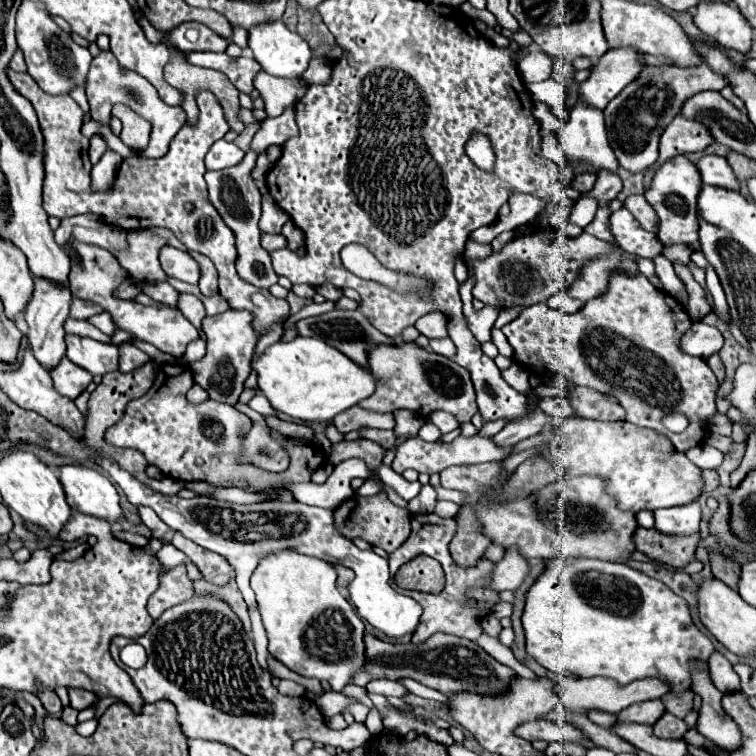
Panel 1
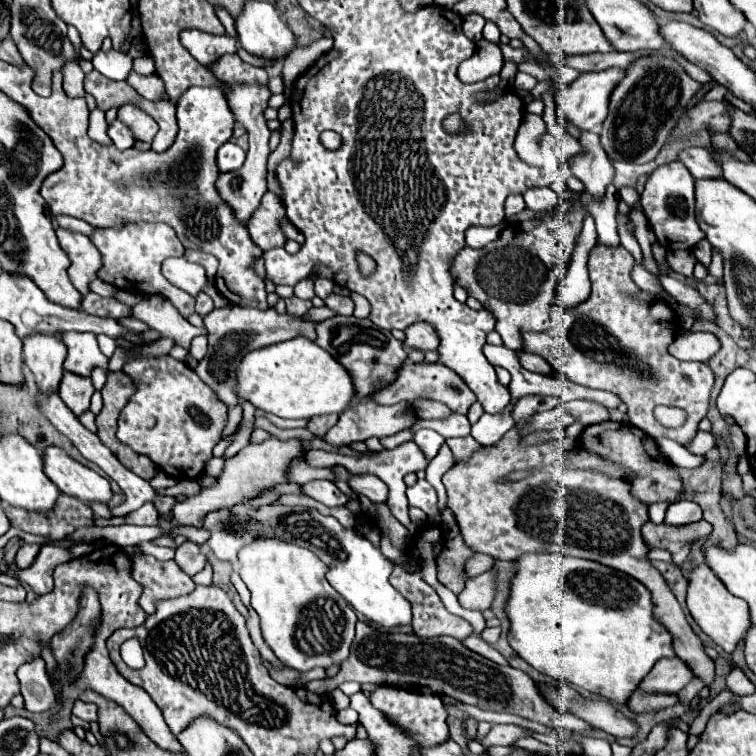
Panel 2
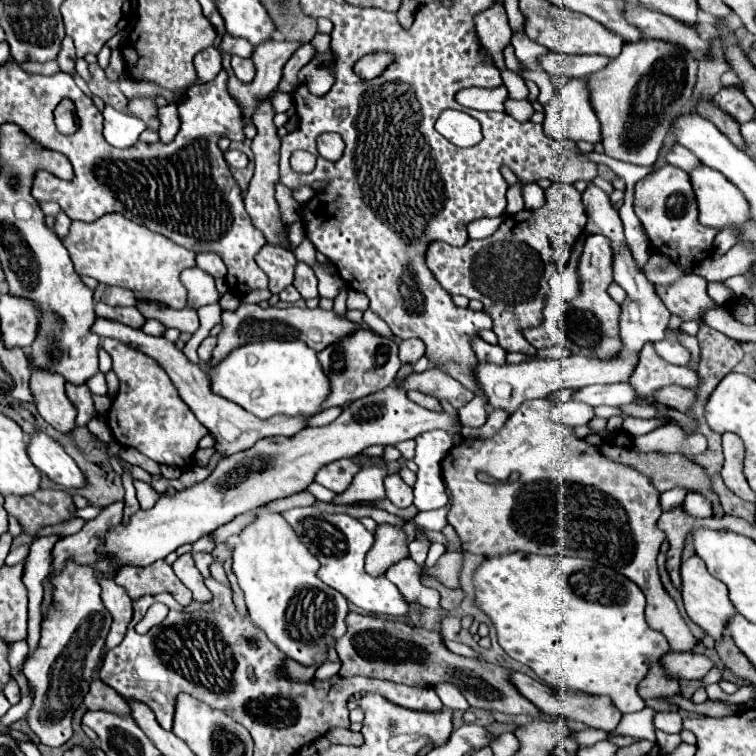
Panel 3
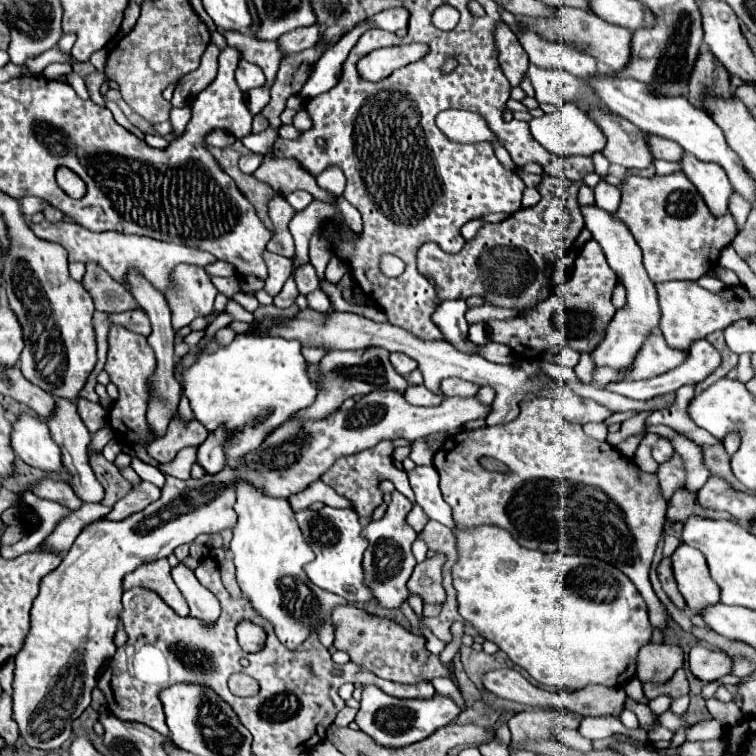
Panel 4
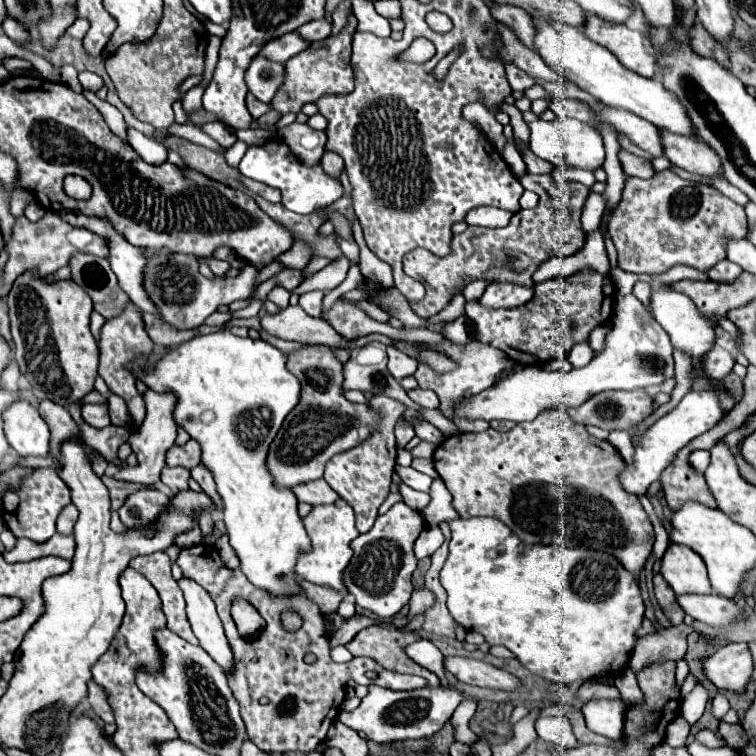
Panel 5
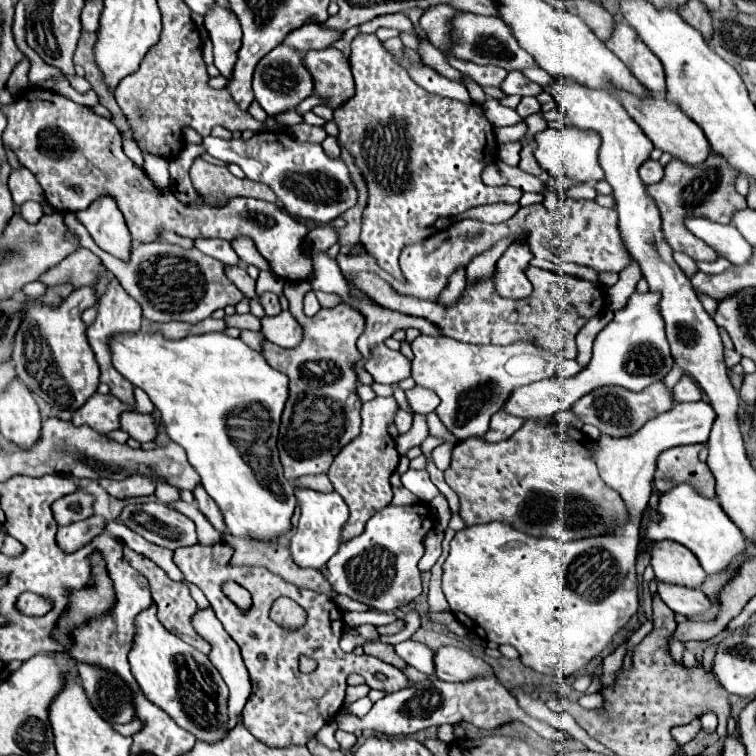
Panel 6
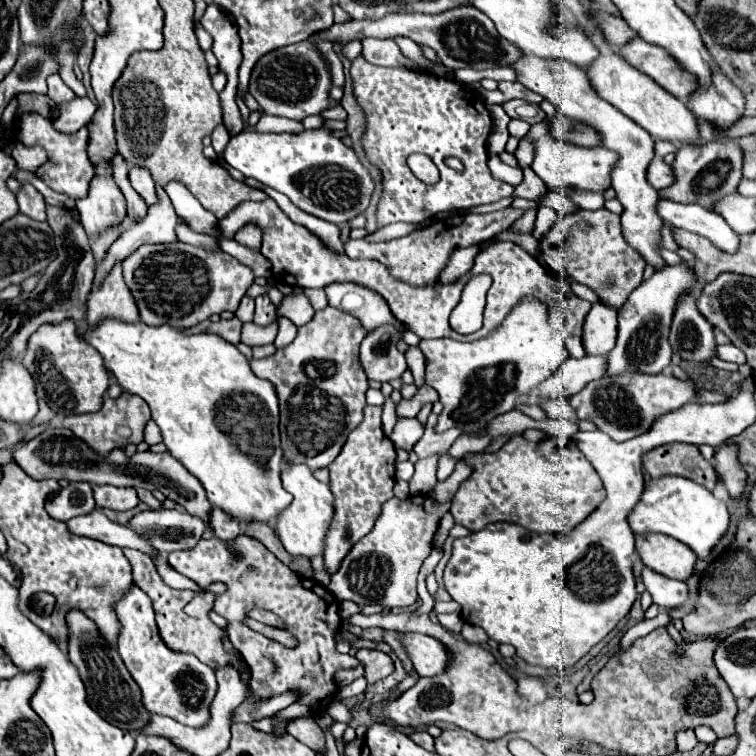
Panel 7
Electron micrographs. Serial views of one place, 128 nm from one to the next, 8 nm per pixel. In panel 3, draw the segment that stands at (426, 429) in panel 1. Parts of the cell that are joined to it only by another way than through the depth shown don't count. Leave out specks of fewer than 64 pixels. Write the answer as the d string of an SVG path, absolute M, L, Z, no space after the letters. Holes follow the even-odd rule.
M444 430L424 432L416 438L416 456L418 480L414 484L414 506L422 510L436 510L448 504L446 488L440 474L440 456L452 448L452 436Z

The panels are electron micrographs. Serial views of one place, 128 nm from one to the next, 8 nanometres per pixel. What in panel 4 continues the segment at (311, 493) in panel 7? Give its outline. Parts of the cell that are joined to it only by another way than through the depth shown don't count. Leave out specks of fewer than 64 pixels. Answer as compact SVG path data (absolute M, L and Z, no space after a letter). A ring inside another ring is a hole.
M324 506L318 512L314 510L300 510L296 512L298 526L306 538L306 542L312 546L316 560L308 566L304 566L306 576L322 590L328 590L332 594L338 594L352 602L368 602L372 600L372 594L362 584L362 554L368 546L368 542L362 538L362 526L352 508L330 508Z

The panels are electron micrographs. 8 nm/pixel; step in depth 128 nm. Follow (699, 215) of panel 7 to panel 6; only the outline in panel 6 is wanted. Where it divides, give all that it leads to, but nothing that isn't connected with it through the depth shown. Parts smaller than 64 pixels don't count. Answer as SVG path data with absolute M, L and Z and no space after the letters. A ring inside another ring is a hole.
M696 216L684 220L684 226L694 236L704 240L718 256L730 260L732 264L746 264L752 254L752 246L730 224L718 224L708 218Z

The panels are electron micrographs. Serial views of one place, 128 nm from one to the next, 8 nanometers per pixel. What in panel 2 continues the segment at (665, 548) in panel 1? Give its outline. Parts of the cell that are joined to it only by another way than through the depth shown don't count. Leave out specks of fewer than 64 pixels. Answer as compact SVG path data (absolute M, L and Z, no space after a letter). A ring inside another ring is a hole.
M706 520L686 524L686 526L670 526L670 524L652 524L646 522L642 528L642 536L646 542L650 542L650 548L666 548L672 554L672 560L676 566L680 566L690 552L690 546L694 540L700 540L702 536L710 534L710 524Z

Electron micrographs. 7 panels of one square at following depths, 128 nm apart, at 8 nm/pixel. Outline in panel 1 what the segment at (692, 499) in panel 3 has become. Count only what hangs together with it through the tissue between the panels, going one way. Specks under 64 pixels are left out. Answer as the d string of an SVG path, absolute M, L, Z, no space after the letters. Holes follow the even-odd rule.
M690 502L686 506L660 508L654 512L654 516L656 516L656 530L664 534L690 536L692 532L698 532L700 526L700 504Z

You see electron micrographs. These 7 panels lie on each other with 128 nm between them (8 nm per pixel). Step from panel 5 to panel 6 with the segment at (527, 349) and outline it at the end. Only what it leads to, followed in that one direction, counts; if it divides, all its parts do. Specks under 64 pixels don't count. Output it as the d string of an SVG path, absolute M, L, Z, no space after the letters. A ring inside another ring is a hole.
M528 264L526 266L526 278L532 282L532 288L534 288L532 296L512 300L512 298L502 298L496 292L494 276L496 276L496 272L490 278L468 284L464 288L462 296L458 298L458 302L452 304L452 306L444 306L438 300L432 302L432 300L418 300L414 296L402 296L386 280L382 280L374 272L358 272L358 274L352 274L350 280L354 280L356 288L360 288L364 294L368 294L374 302L384 304L386 308L402 312L402 314L426 318L428 322L432 322L440 330L442 336L448 336L448 338L454 338L454 340L460 340L460 342L472 342L472 344L512 344L516 340L526 338L526 340L532 340L534 344L540 344L540 346L556 352L560 358L576 358L576 340L574 338L576 338L578 330L582 328L582 324L586 324L592 316L596 316L596 312L604 310L602 292L596 290L592 282L578 280L578 278L572 278L572 276L562 276L562 274L556 274L556 272L546 272L546 270L540 270L540 268L534 268L534 266Z

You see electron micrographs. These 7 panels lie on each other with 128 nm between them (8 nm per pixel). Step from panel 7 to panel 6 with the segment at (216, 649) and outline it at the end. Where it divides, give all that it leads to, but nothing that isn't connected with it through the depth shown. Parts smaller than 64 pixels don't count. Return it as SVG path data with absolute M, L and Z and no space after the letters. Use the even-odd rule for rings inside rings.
M124 546L124 558L126 558L126 562L128 562L132 568L136 568L136 570L148 580L152 600L154 600L154 604L156 604L156 608L158 608L156 616L158 616L160 624L162 624L168 632L176 634L178 638L182 638L184 642L188 642L190 646L194 646L196 650L200 650L202 654L210 654L210 644L208 644L208 642L194 630L194 626L192 626L192 616L196 614L196 602L194 602L194 598L190 596L188 586L186 586L186 584L180 584L180 582L172 582L172 580L166 576L166 572L164 572L162 568L158 568L152 560L148 560L148 558L144 558L144 556L140 556L140 554L136 554L136 552L130 550L128 546Z

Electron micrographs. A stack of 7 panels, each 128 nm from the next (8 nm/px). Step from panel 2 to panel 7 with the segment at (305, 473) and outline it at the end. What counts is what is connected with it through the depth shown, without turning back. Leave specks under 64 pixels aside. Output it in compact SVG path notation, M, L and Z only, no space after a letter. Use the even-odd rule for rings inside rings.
M366 406L364 420L356 430L350 432L342 452L328 466L330 470L330 490L334 494L334 516L324 538L324 568L332 576L338 572L342 560L352 550L352 546L366 536L380 516L380 506L390 500L394 486L394 464L396 448L392 440L382 432L382 408Z

